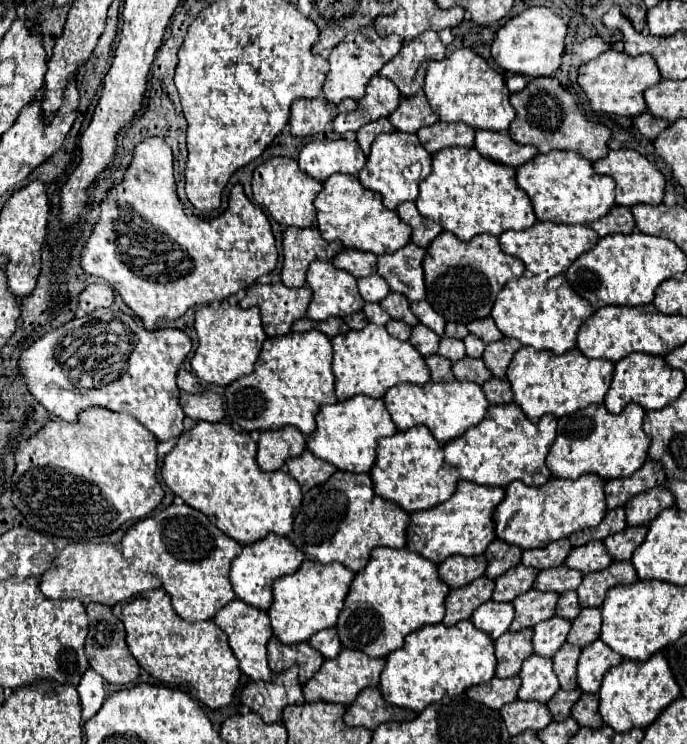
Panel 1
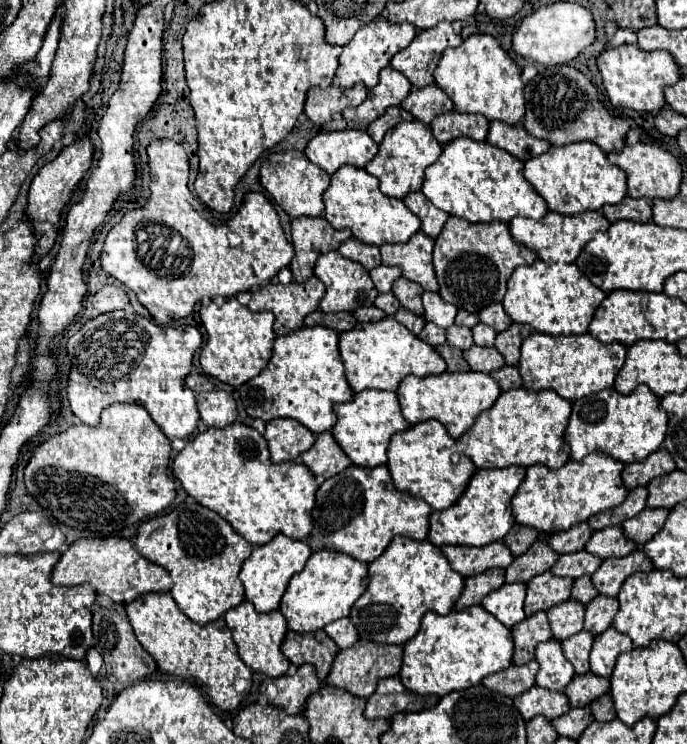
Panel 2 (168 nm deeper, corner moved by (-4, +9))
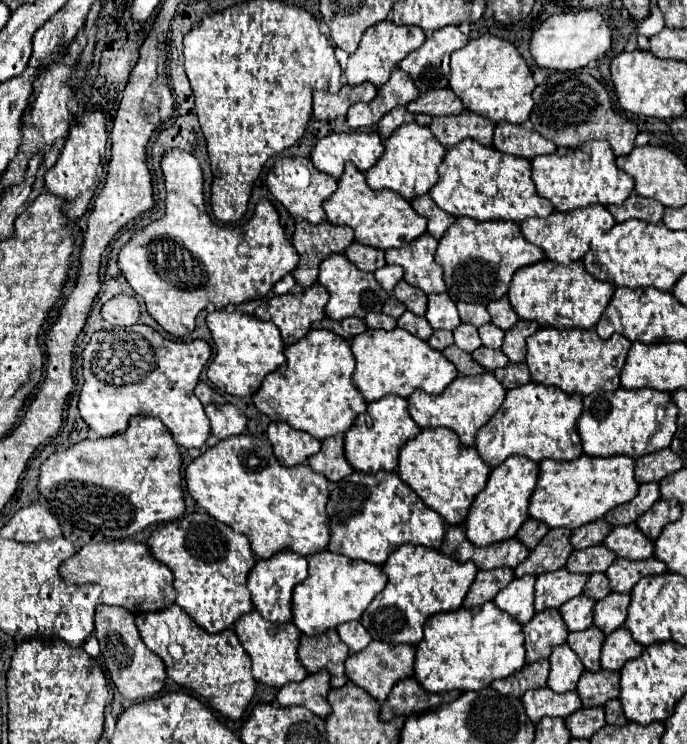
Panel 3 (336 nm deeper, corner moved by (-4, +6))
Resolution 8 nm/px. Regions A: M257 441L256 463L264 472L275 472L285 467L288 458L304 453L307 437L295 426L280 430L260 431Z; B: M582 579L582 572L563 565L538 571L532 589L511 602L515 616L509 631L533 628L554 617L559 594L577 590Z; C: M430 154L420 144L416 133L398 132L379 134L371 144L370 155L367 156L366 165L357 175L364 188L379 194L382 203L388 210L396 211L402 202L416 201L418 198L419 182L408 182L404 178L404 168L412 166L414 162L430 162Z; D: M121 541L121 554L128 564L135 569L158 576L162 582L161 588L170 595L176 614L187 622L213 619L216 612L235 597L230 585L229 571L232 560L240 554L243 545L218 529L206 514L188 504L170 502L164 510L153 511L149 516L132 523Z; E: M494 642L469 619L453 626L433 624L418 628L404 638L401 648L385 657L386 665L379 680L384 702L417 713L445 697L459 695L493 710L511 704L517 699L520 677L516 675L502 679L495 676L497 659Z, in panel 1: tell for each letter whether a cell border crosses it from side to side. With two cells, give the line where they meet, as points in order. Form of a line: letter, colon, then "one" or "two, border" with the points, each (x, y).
A: one
B: two, border (532, 589), (553, 591), (558, 595)
C: one
D: one
E: two, border (494, 676), (483, 683), (471, 685), (464, 694)

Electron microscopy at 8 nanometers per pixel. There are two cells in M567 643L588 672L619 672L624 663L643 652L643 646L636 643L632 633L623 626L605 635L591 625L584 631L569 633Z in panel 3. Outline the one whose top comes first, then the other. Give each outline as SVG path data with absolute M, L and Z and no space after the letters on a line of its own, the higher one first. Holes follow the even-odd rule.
M589 626L584 631L569 633L568 647L577 654L585 670L600 672L600 653L605 639L605 634L596 626Z
M620 626L614 632L605 635L600 653L602 670L619 672L624 663L642 655L643 646L636 643L632 633Z

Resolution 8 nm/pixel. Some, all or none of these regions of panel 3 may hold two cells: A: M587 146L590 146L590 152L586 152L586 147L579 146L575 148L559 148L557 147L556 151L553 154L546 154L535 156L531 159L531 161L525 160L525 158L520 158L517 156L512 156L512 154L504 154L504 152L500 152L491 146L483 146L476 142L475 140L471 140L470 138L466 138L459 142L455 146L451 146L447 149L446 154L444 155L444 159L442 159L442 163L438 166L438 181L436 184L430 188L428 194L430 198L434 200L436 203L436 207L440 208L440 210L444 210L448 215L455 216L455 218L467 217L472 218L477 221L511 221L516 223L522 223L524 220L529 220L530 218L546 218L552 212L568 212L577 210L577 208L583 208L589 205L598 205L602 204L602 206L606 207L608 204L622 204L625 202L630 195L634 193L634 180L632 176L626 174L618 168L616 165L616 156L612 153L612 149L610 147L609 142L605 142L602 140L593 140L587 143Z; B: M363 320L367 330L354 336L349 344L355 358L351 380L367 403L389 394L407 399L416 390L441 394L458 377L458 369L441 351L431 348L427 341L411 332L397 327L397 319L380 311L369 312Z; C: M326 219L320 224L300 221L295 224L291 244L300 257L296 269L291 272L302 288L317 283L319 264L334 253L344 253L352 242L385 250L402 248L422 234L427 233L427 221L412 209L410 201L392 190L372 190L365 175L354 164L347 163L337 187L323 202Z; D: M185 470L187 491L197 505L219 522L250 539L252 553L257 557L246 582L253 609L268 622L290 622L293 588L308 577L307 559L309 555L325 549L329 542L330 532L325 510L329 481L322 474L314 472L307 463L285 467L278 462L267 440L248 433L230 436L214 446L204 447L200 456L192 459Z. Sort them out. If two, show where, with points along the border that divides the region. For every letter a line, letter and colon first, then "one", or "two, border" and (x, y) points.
A: two, border (531, 161), (530, 176), (535, 190), (539, 195), (545, 197), (555, 210)
B: two, border (397, 327), (391, 329), (367, 329)
C: two, border (326, 219), (335, 225), (347, 225), (353, 232), (355, 240)
D: two, border (307, 558), (300, 553), (285, 548), (276, 551), (269, 557), (257, 559)

